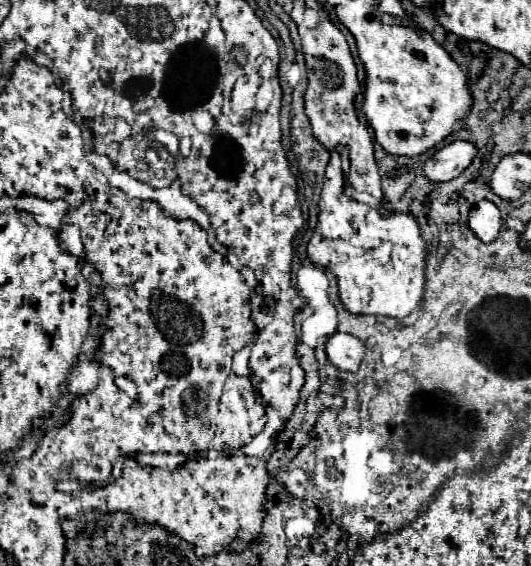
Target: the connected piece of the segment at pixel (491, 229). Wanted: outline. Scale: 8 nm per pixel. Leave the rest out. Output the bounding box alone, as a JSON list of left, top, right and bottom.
[469,201,501,243]

